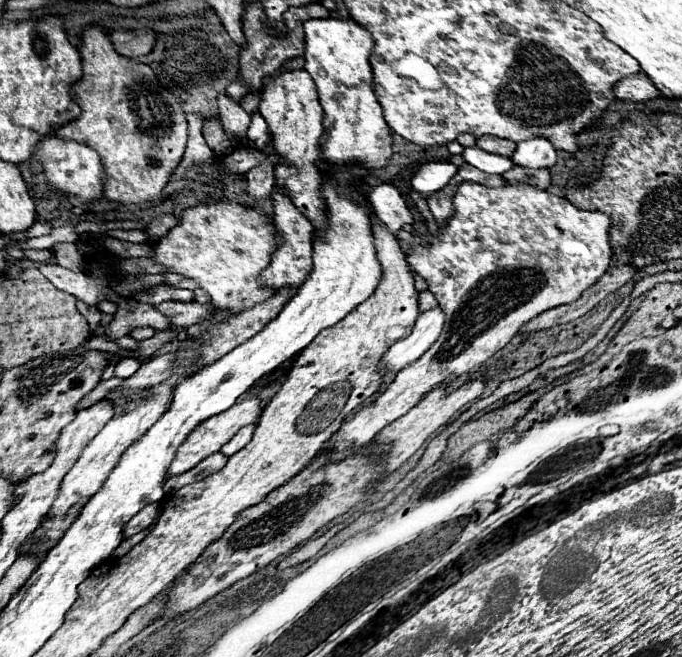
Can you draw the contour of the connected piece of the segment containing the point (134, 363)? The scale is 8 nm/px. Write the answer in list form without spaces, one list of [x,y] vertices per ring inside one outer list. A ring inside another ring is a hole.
[[[119,359],[119,363],[115,365],[115,377],[127,379],[127,377],[131,377],[139,367],[141,367],[141,363],[139,363],[137,359]]]

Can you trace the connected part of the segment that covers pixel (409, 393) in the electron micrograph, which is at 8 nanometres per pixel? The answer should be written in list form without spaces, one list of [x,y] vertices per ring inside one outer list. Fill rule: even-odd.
[[[461,183],[453,197],[453,205],[455,215],[445,227],[439,227],[439,237],[399,231],[399,241],[411,247],[407,257],[411,269],[429,283],[429,291],[445,311],[443,331],[439,339],[427,349],[427,353],[411,363],[411,367],[399,371],[395,381],[371,405],[359,409],[353,419],[345,421],[341,429],[325,443],[319,455],[329,451],[329,461],[333,463],[341,461],[343,457],[351,457],[361,447],[369,445],[385,425],[403,417],[429,391],[443,387],[455,377],[483,365],[489,357],[503,349],[527,321],[547,309],[579,299],[581,293],[589,289],[611,263],[611,217],[603,215],[601,211],[577,209],[565,197],[539,191],[531,185],[523,187],[521,183],[505,185],[499,189],[491,189],[479,183]]]

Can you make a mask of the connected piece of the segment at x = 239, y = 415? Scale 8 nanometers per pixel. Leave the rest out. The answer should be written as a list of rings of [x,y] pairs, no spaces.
[[[245,399],[241,403],[235,403],[227,411],[199,423],[191,435],[187,435],[183,447],[175,453],[175,459],[181,459],[177,463],[179,467],[187,467],[191,459],[207,459],[209,455],[221,451],[221,447],[245,425],[255,423],[255,419],[261,415],[261,401],[259,399]]]

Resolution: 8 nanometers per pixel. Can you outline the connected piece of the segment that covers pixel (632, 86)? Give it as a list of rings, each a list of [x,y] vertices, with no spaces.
[[[635,73],[635,75],[629,75],[627,79],[621,79],[619,83],[615,83],[613,91],[615,91],[615,99],[631,101],[631,103],[645,103],[645,101],[655,99],[659,95],[659,91],[651,83],[651,79],[647,75],[641,75],[641,73]]]

